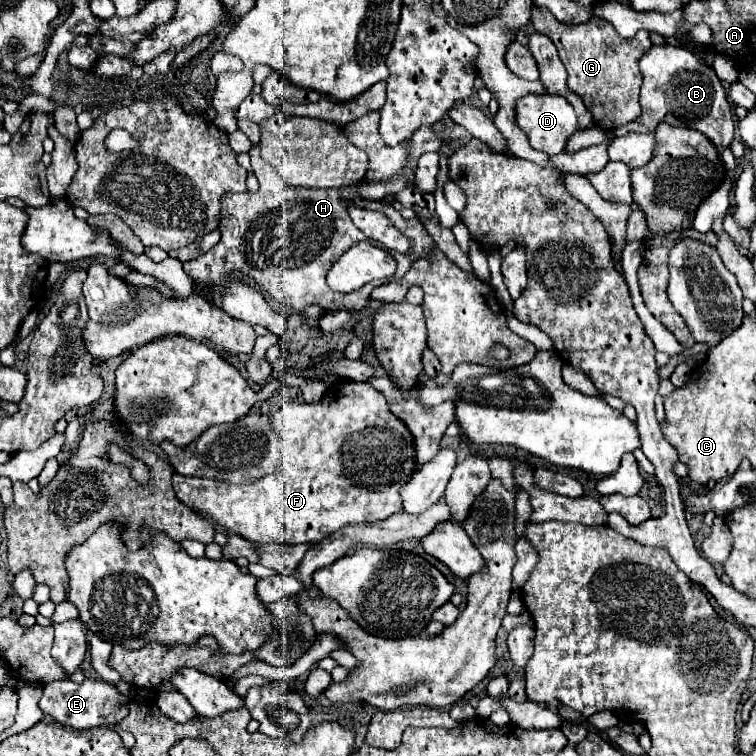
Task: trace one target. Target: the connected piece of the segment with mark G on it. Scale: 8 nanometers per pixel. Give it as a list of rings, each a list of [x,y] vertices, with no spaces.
[[[539,6],[533,8],[531,22],[537,32],[549,36],[551,42],[557,46],[559,58],[569,74],[569,90],[583,98],[599,128],[613,130],[637,120],[637,116],[641,114],[639,88],[643,82],[639,60],[653,46],[647,30],[641,30],[633,38],[623,38],[607,20],[599,16],[593,16],[593,20],[585,24],[565,24],[559,22],[547,8]]]

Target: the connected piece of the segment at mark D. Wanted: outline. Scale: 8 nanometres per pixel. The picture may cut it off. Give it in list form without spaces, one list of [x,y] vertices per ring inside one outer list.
[[[529,94],[529,96],[523,96],[521,100],[517,100],[515,112],[517,112],[517,124],[529,136],[529,142],[533,144],[533,148],[547,152],[551,156],[561,154],[565,150],[569,138],[581,130],[573,106],[563,96]]]

